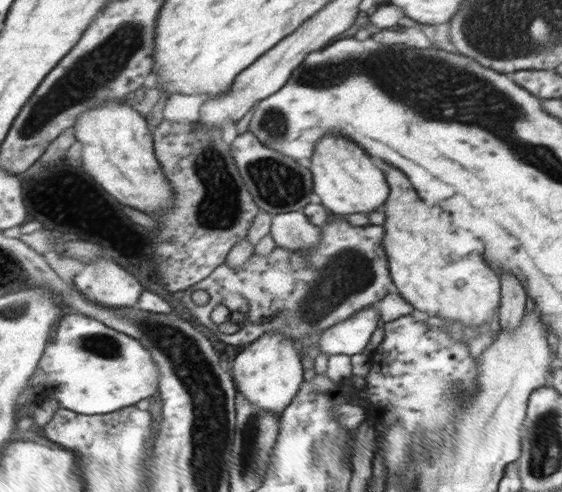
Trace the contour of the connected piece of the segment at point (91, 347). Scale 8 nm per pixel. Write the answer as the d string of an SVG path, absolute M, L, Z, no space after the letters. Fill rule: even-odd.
M80 313L66 314L65 319L56 331L56 338L49 340L46 345L44 357L41 358L37 372L31 378L27 389L18 398L20 409L34 409L39 407L45 398L55 399L60 409L70 409L74 413L86 413L86 415L108 414L119 412L123 408L142 401L152 399L152 395L158 389L160 369L154 363L150 350L142 345L136 338L107 326L104 322L89 318Z

